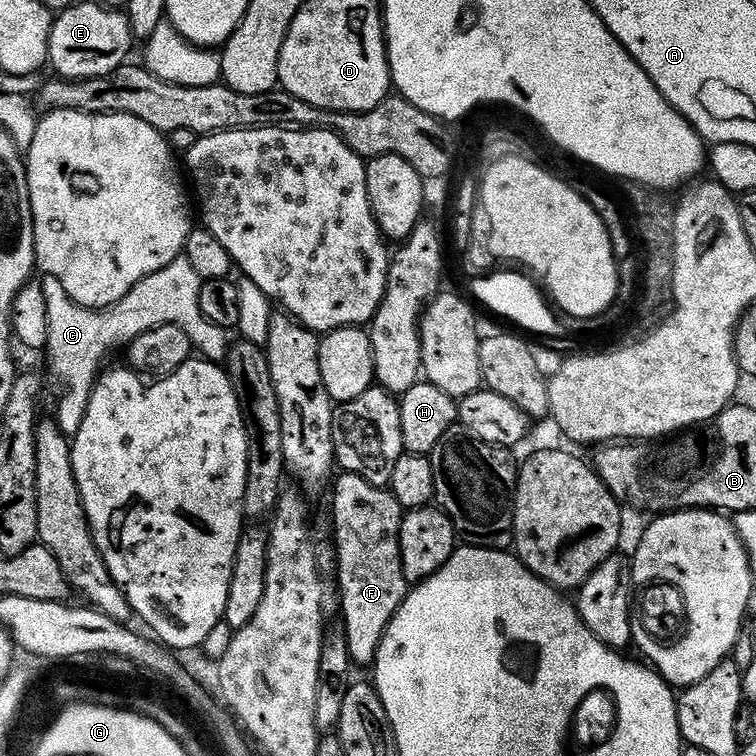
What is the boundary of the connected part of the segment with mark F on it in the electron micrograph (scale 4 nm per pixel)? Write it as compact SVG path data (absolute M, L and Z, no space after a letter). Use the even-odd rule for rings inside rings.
M341 471L331 481L332 532L336 535L336 584L340 587L340 616L344 619L342 635L353 665L371 665L376 659L382 634L390 618L408 594L410 581L404 577L400 557L400 517L398 498L387 487L371 484L353 472Z

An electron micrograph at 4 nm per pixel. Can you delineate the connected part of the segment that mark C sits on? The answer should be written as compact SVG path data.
M182 254L174 257L165 268L151 272L142 278L118 302L106 308L87 308L70 298L62 290L62 282L53 276L40 280L42 293L46 300L46 322L48 323L48 342L46 353L52 359L64 389L56 404L54 419L66 437L73 437L86 418L86 406L90 402L92 388L102 371L100 363L111 348L126 346L147 328L157 328L163 324L176 324L186 330L186 338L198 349L201 357L220 362L227 357L230 343L229 329L219 328L202 314L198 306L198 290L201 278Z

